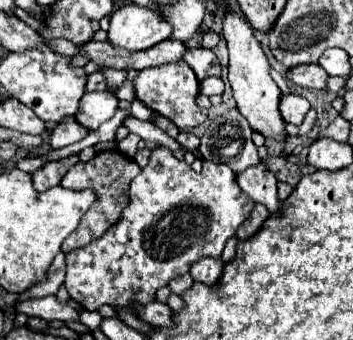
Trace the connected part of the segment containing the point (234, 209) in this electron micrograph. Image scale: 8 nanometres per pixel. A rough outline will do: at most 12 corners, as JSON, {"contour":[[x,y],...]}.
{"contour":[[165,146],[99,240],[67,254],[85,310],[155,302],[255,204]]}

